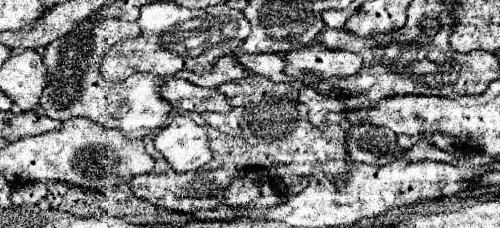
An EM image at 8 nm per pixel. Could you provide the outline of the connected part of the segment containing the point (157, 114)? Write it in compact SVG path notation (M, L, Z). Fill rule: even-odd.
M96 18L96 20L88 20L88 22L78 24L66 36L50 42L44 50L44 56L42 56L42 62L46 66L46 74L48 74L48 86L44 86L44 94L40 96L40 108L44 110L44 114L54 118L54 120L60 120L60 122L68 120L72 116L88 116L104 128L122 130L126 138L144 138L154 128L164 126L168 112L172 110L172 106L160 96L160 84L164 82L164 79L151 73L138 73L122 82L110 82L104 78L102 68L100 68L104 54L110 46L139 35L140 28L136 22L114 20L114 18Z

